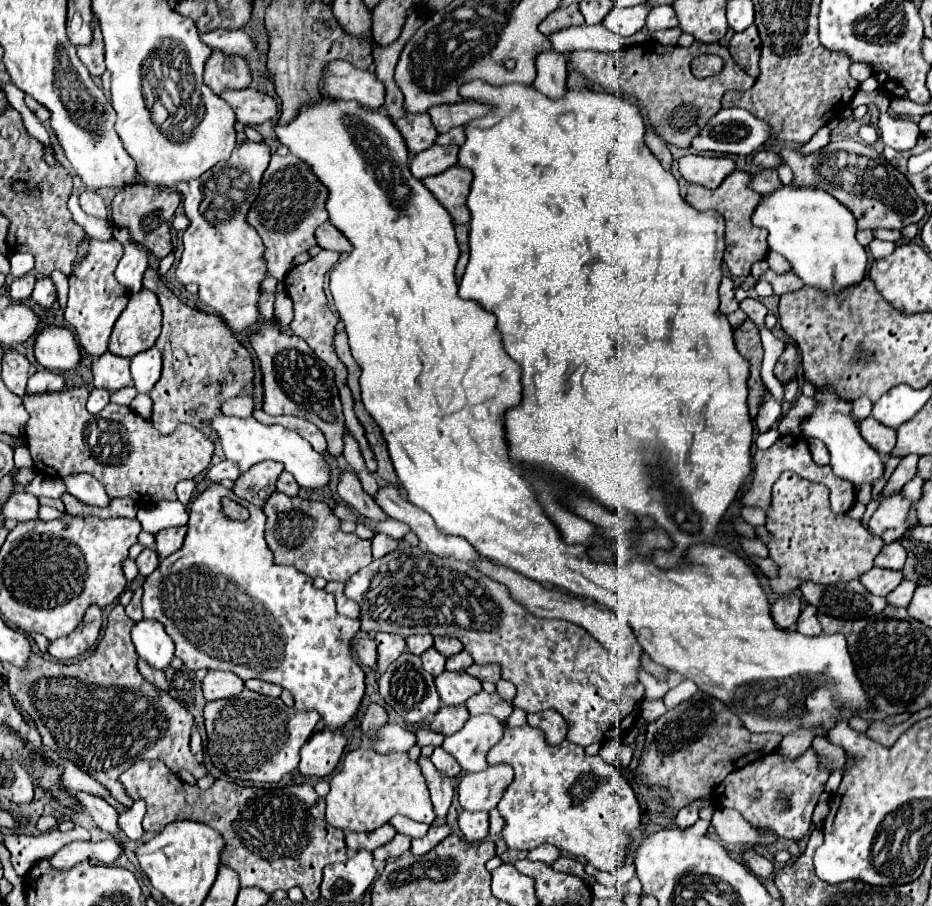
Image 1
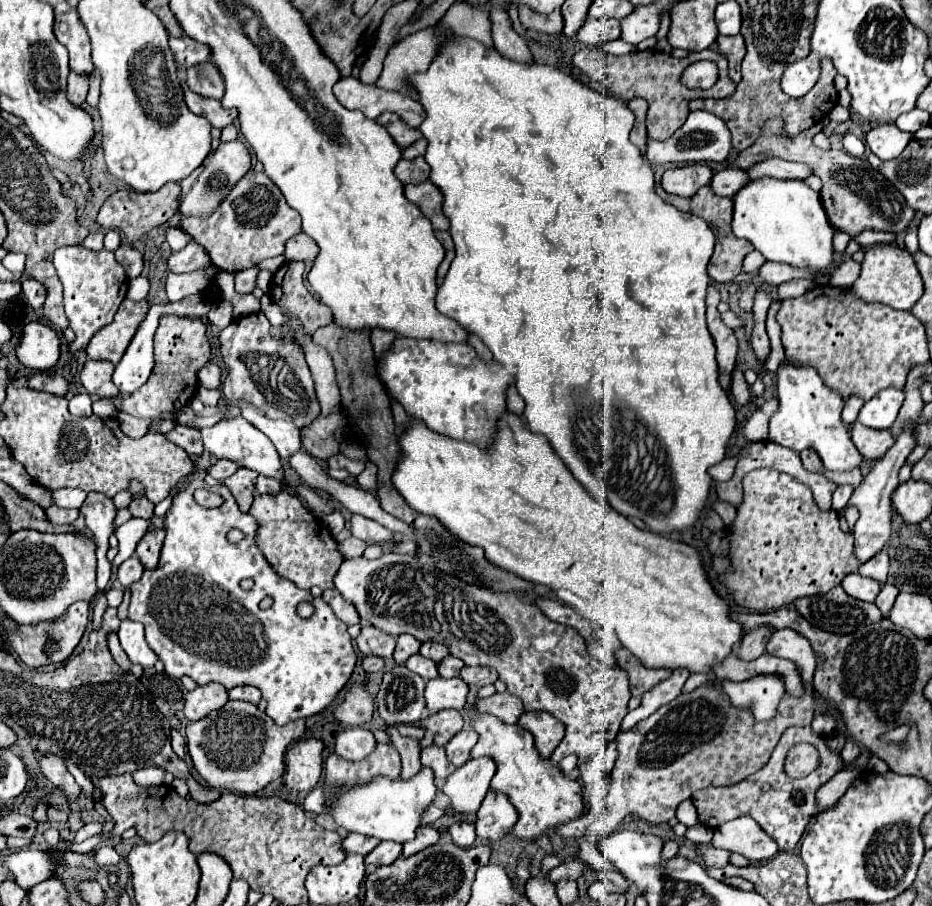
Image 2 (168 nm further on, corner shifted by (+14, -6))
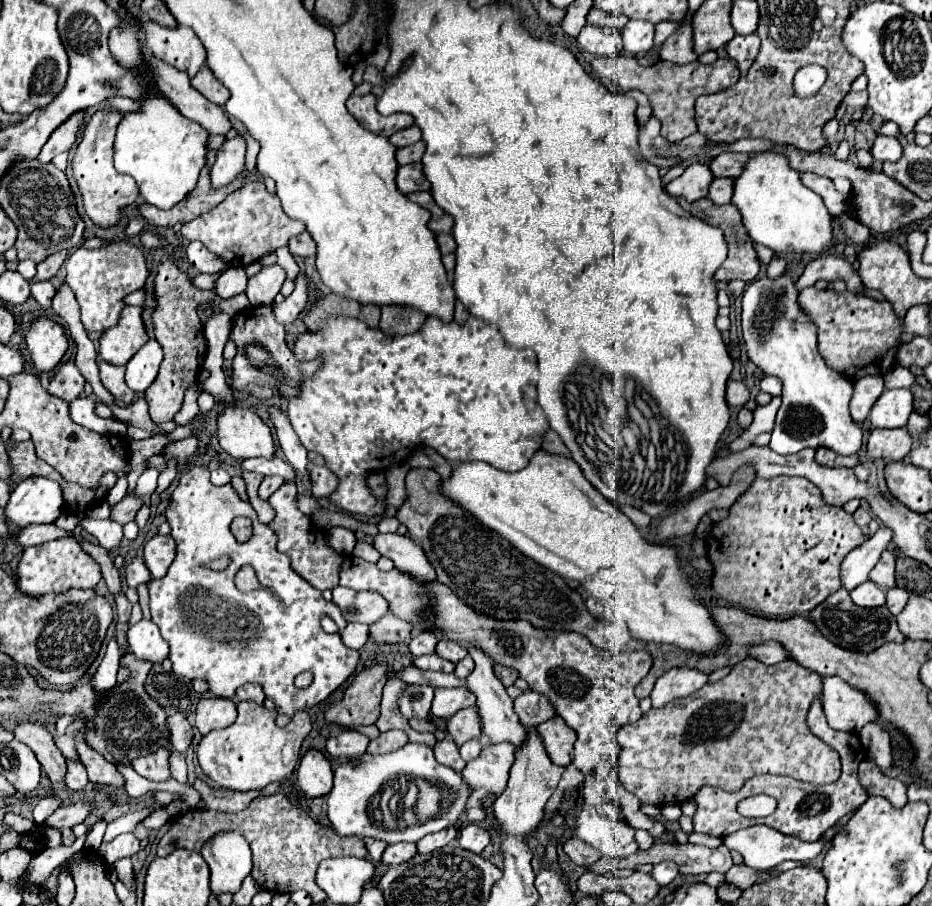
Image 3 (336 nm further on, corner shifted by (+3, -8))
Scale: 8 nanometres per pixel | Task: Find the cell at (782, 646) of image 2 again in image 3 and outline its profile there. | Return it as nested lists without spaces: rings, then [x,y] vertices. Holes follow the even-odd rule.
[[[765,642],[749,650],[749,656],[761,660],[763,664],[779,664],[787,658],[787,650],[781,642]]]

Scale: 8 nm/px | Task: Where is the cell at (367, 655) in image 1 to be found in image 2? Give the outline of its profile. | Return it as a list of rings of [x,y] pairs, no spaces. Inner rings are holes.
[[[368,656],[368,658],[364,658],[362,668],[364,668],[366,672],[382,672],[382,670],[386,668],[386,660],[376,658],[376,656]]]

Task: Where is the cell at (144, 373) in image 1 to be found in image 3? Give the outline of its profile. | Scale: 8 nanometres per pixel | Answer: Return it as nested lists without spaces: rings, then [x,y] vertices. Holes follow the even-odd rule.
[[[149,338],[149,342],[145,342],[127,364],[125,374],[127,386],[137,394],[143,394],[157,378],[161,362],[163,362],[163,348],[157,344],[155,338]]]

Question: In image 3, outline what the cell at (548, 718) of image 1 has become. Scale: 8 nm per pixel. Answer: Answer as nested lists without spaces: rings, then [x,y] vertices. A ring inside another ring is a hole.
[[[553,716],[553,720],[541,722],[537,726],[537,734],[543,740],[543,746],[553,764],[569,766],[573,744],[577,742],[577,732],[569,728],[569,724],[561,716]]]

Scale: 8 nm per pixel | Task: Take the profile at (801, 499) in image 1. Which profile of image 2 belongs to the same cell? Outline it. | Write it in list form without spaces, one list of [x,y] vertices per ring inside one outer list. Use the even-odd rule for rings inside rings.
[[[752,470],[744,476],[744,500],[736,508],[734,526],[726,528],[726,538],[730,544],[730,568],[718,576],[726,586],[734,604],[748,608],[752,612],[768,612],[780,606],[788,606],[798,598],[826,594],[842,582],[850,572],[856,572],[860,562],[852,554],[854,538],[852,532],[842,532],[838,526],[836,510],[820,510],[812,498],[812,490],[790,474],[776,470]]]

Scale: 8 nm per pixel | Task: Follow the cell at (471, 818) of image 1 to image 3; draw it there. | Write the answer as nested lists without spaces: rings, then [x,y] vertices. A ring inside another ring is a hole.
[[[467,824],[461,828],[461,832],[459,832],[459,846],[461,848],[481,854],[487,844],[489,844],[489,832],[485,828],[481,828],[477,824]]]

